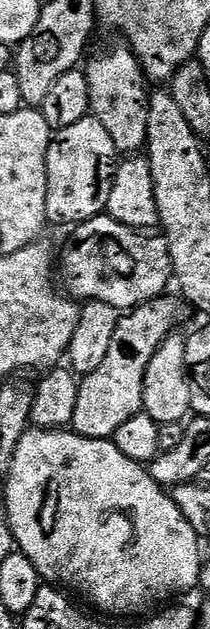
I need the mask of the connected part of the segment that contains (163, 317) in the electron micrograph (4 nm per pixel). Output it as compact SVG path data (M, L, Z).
M169 297L144 302L142 306L122 313L107 352L107 360L103 360L103 365L95 368L95 372L80 379L75 416L71 423L73 433L81 434L84 438L112 439L113 434L119 432L119 427L131 420L131 416L142 413L147 364L151 364L151 356L155 356L163 340L169 338L181 322L182 303Z

